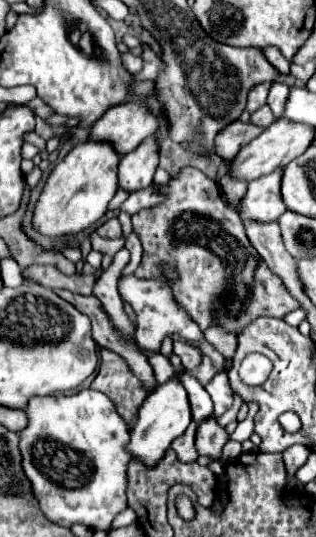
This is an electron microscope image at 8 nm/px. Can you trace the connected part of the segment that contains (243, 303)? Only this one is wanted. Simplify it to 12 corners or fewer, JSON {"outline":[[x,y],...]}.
{"outline":[[184,168],[132,216],[138,278],[176,266],[202,330],[240,334],[300,302],[214,180]]}

